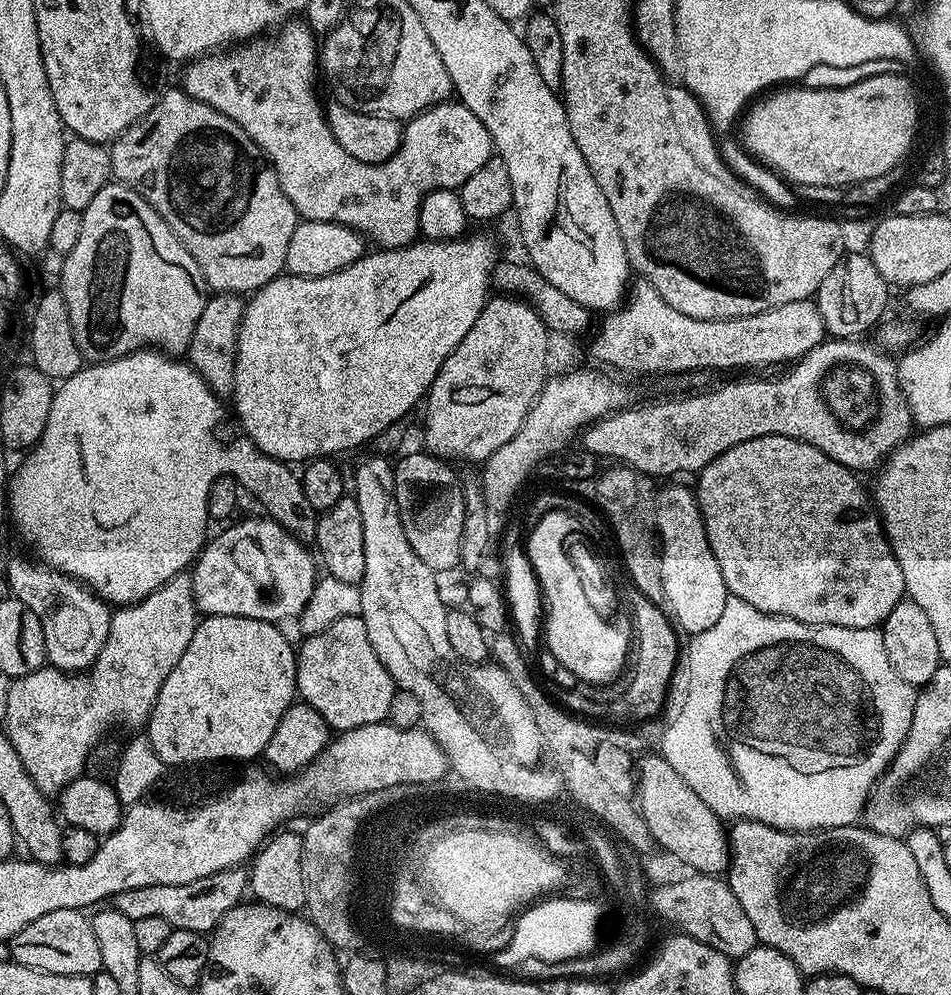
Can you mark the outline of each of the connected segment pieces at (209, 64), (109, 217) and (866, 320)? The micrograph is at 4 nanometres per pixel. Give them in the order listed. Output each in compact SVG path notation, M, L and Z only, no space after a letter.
M292 22L273 36L276 36L273 40L265 39L227 54L199 56L196 60L185 63L182 90L214 106L214 110L226 114L226 118L246 130L248 137L262 149L276 169L282 190L296 208L297 217L334 222L352 228L365 241L372 243L373 240L376 243L373 245L380 250L405 248L421 235L419 207L422 206L424 196L443 188L459 190L462 182L466 182L470 174L476 173L494 155L492 139L486 126L482 126L482 122L478 122L478 118L470 114L466 105L445 102L427 108L403 125L400 149L386 163L358 162L354 154L346 154L346 150L338 146L334 134L330 134L325 109L322 104L320 108L316 101L318 40L312 29L307 23Z
M119 182L102 186L80 217L82 231L74 250L64 257L58 289L65 299L70 327L83 359L88 364L105 364L141 350L159 350L173 358L183 357L194 326L202 318L206 299L204 275L190 250L178 242L174 230L166 226L164 219L133 188Z
M863 251L851 252L838 261L830 274L826 274L826 282L822 282L814 297L822 314L824 331L832 338L863 337L863 332L870 331L888 308L890 286L882 274L878 274L878 266L874 266L872 257Z

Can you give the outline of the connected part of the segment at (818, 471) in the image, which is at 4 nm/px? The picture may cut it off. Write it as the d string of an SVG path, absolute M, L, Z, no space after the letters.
M785 436L750 438L750 442L738 442L738 446L730 446L730 450L726 450L726 454L718 454L718 458L714 458L714 462L710 462L705 468L700 469L695 480L696 488L694 487L694 495L700 507L702 522L706 526L706 538L710 542L710 550L714 550L714 558L718 558L718 570L722 570L722 582L726 582L731 595L742 598L742 602L750 602L750 606L754 606L754 610L762 610L766 614L774 614L775 616L788 616L791 620L797 620L803 624L829 624L830 626L846 626L847 628L880 628L884 623L884 619L890 614L890 610L894 610L894 606L898 606L898 602L905 599L906 593L904 590L904 579L902 578L902 566L898 566L898 558L894 558L892 548L888 544L888 538L884 535L884 526L869 489L868 492L864 489L864 484L860 481L863 479L857 473L838 462L834 462L834 458L822 454L822 450L818 450L801 440L786 438Z

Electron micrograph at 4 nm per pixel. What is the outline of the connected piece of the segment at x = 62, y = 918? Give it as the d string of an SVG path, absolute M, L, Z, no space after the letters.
M54 910L50 914L42 914L42 918L34 918L34 922L18 930L10 945L11 959L15 963L39 972L91 978L102 969L102 953L94 939L91 919L80 910Z

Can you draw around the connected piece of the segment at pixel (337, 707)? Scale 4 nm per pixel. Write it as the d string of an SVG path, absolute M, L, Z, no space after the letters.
M360 615L338 618L320 633L305 635L300 641L296 654L296 690L299 699L314 706L314 710L326 718L333 733L349 732L358 726L387 721L390 698L394 698L398 689L386 666L382 666L378 654L374 654L374 646L370 646L370 634L366 634L366 622Z

